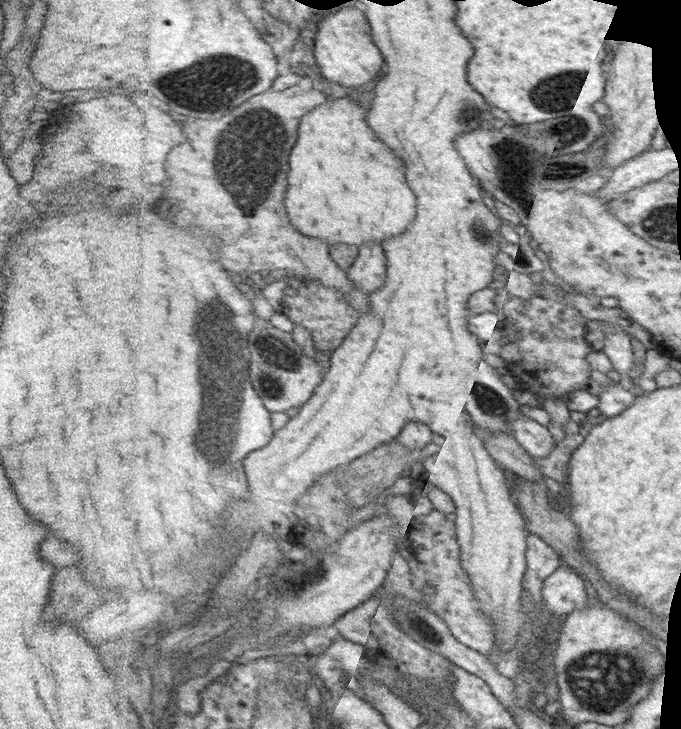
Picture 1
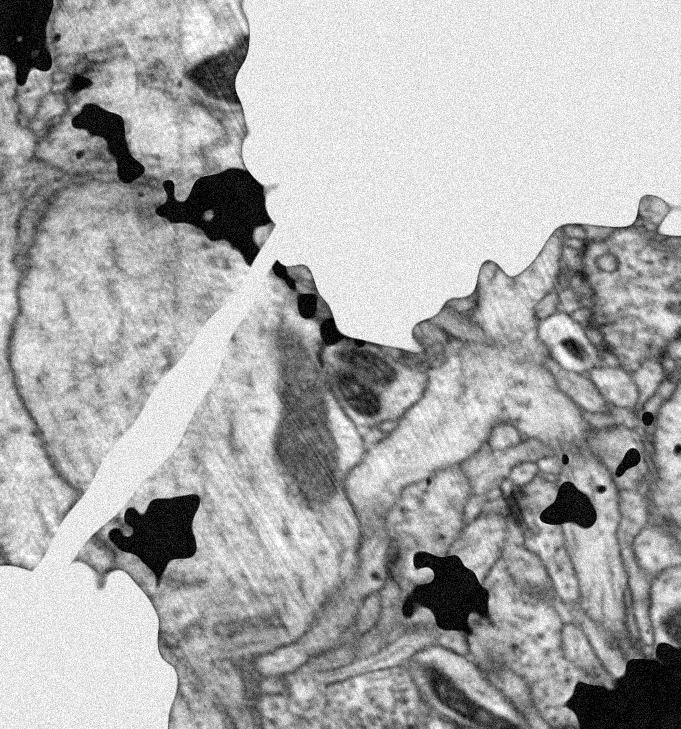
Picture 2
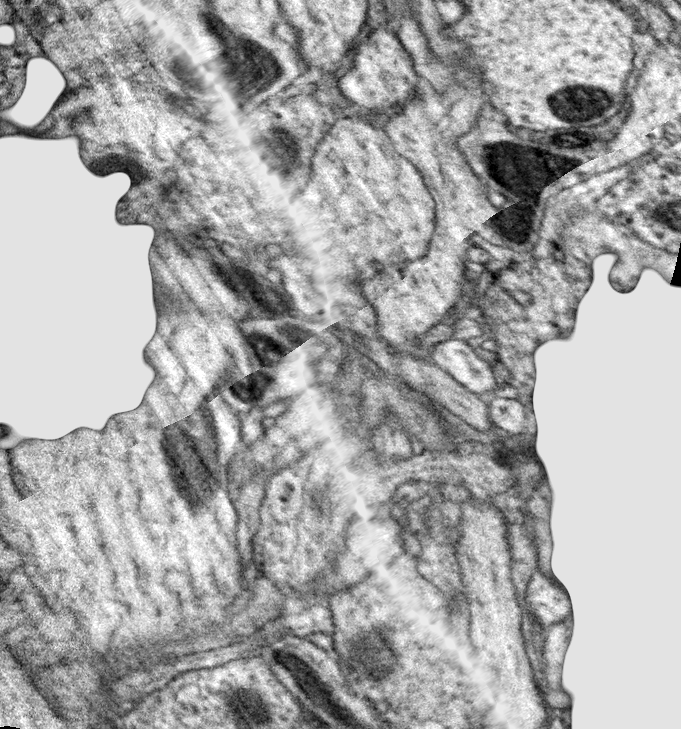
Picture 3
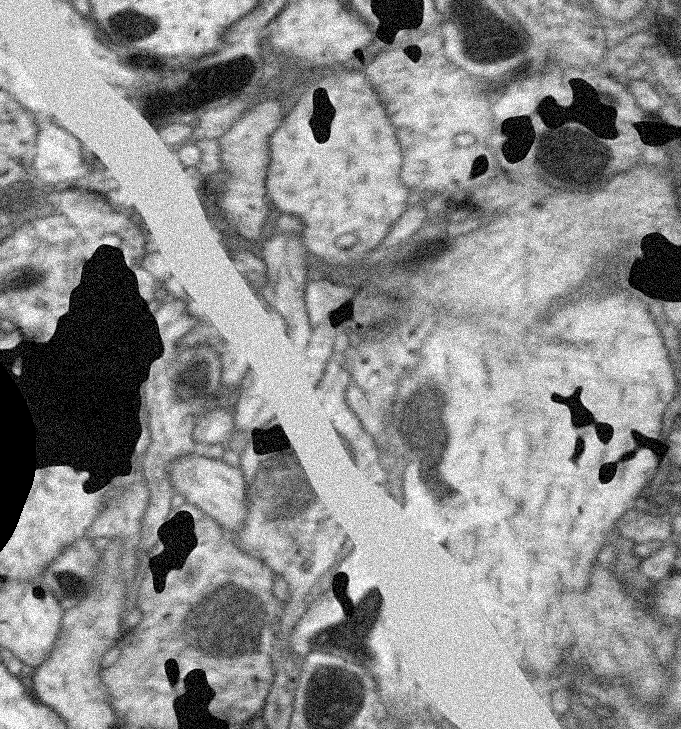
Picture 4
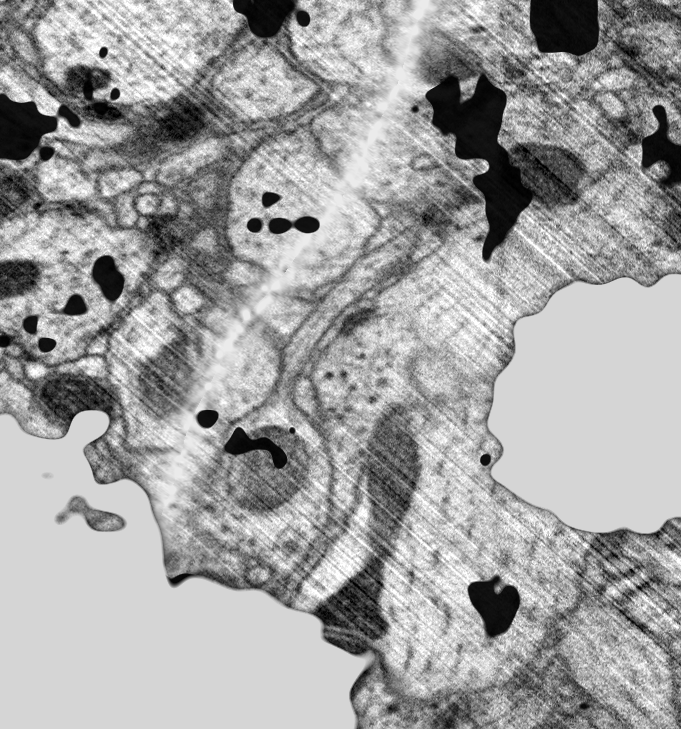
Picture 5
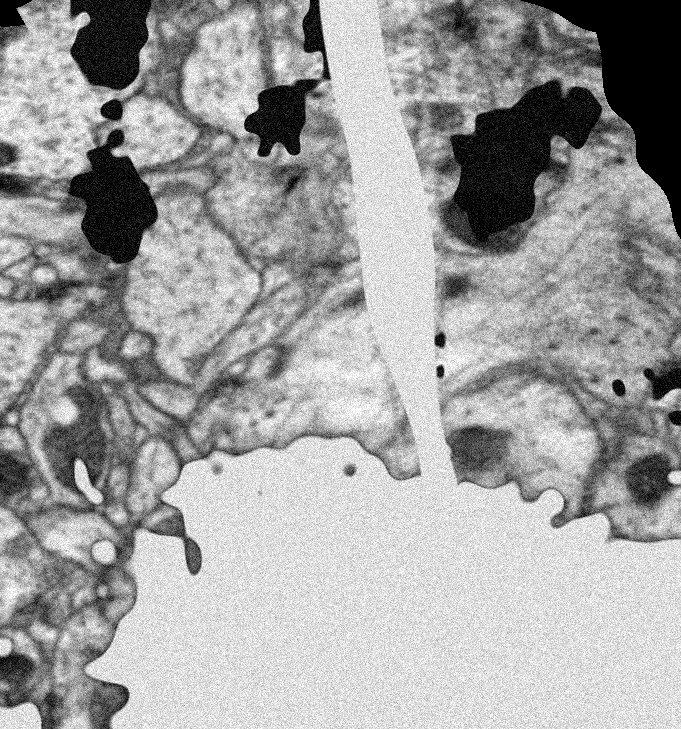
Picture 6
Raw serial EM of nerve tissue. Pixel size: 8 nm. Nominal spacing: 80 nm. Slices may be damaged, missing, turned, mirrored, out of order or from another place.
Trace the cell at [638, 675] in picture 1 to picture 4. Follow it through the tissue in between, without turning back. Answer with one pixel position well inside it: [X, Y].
[27, 619]

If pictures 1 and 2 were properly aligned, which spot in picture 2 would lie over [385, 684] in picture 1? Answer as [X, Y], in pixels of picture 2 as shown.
[493, 646]

